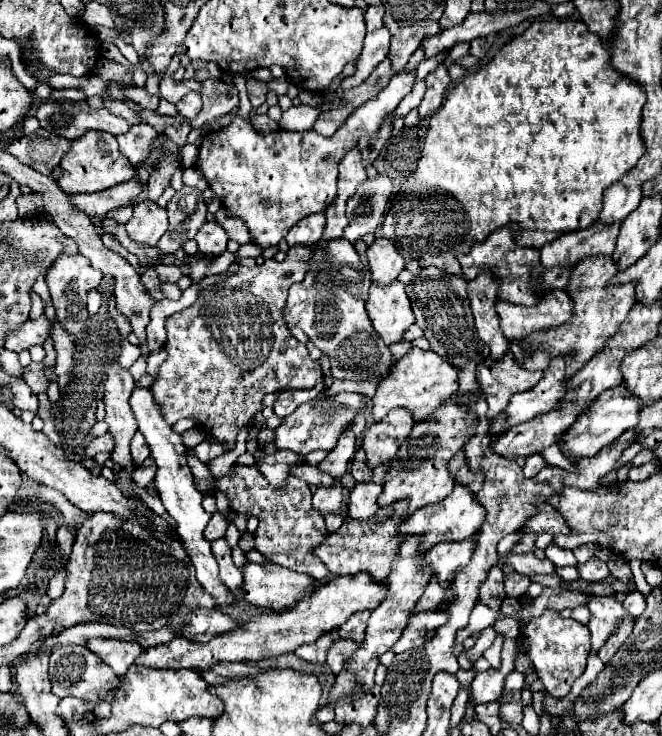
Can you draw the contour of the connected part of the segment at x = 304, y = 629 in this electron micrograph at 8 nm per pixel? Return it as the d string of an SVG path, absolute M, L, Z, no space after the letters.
M358 573L356 577L334 577L320 585L310 597L304 597L304 601L298 601L292 605L292 609L280 611L280 613L262 613L254 617L252 621L226 631L222 635L212 637L208 643L192 643L184 641L182 637L172 639L166 645L154 645L148 647L136 657L136 665L144 667L156 667L156 669L196 669L204 671L212 667L218 661L258 661L266 657L276 657L282 653L290 653L296 647L304 643L314 643L324 633L334 631L340 627L348 617L356 611L372 611L380 601L384 599L386 583L378 585L376 581L370 581L368 575Z

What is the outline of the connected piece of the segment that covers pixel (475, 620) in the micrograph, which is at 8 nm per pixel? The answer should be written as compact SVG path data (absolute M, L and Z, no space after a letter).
M478 603L470 615L470 621L464 629L460 629L456 633L456 643L462 643L466 637L472 637L472 635L480 635L482 629L486 627L494 627L494 623L502 617L500 611L494 611L490 607L486 607L484 603Z

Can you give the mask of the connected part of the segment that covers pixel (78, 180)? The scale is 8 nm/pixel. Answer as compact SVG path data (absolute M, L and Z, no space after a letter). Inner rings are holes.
M84 133L84 137L72 141L72 149L60 165L62 165L62 177L58 185L64 193L96 193L114 187L118 183L130 181L134 177L134 167L120 153L116 137L110 133Z

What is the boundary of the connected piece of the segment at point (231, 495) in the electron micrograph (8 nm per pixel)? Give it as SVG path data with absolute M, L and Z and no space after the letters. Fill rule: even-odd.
M234 465L236 469L224 473L220 479L214 479L210 493L222 491L228 497L230 509L242 513L246 517L258 517L256 529L256 551L260 551L268 561L276 565L284 565L286 569L310 575L312 579L320 581L328 575L324 563L312 557L312 547L319 545L327 536L324 527L324 517L312 507L312 493L308 485L296 477L288 477L284 487L270 485L256 467Z

